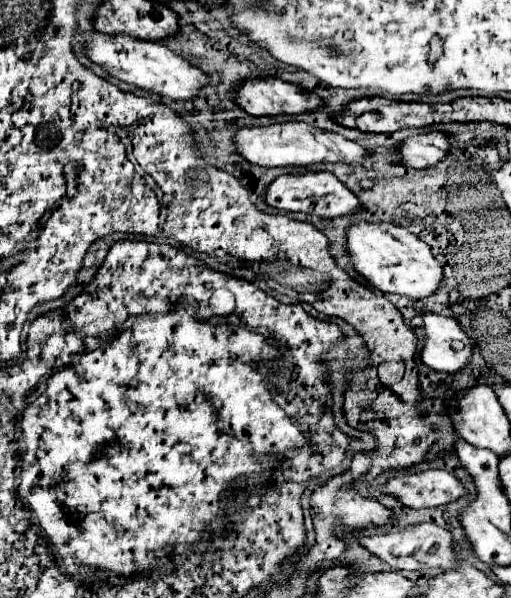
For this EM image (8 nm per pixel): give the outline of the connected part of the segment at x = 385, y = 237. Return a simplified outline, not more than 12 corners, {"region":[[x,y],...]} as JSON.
{"region":[[389,222],[347,230],[355,270],[427,300],[445,282],[427,242]]}

